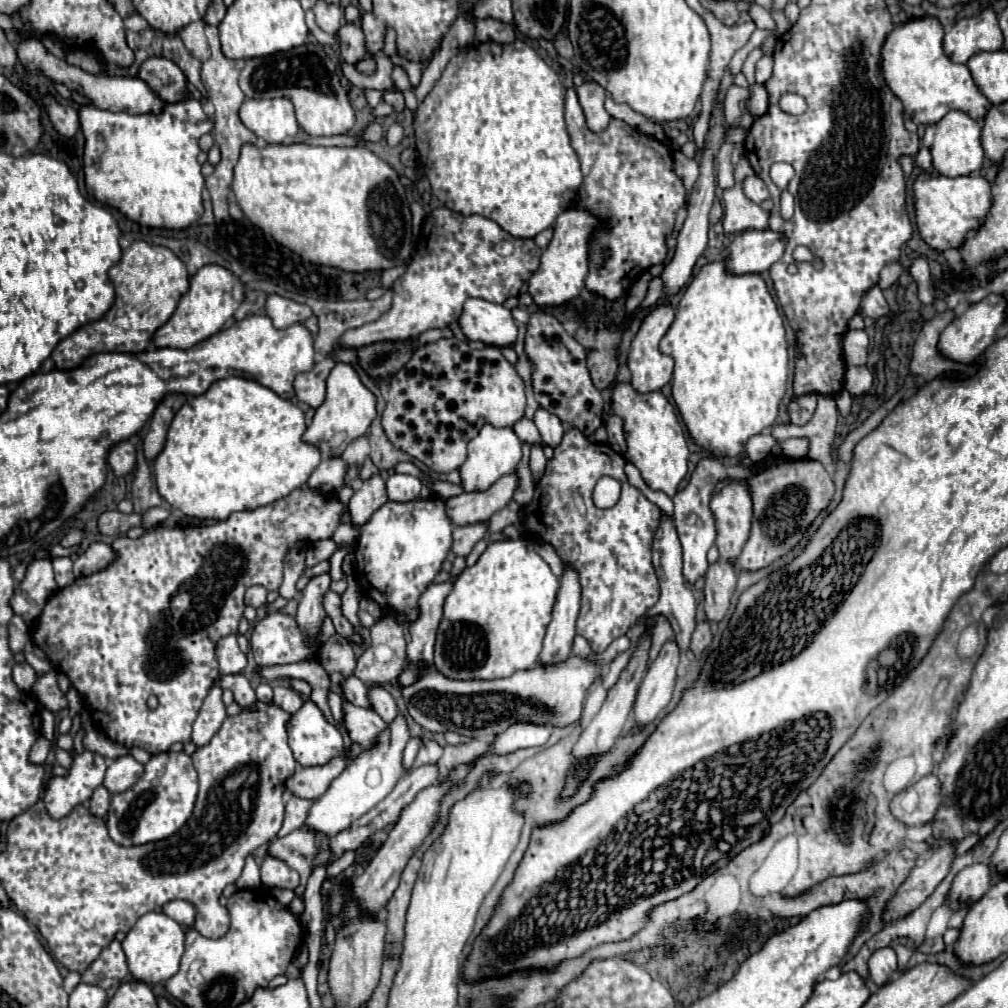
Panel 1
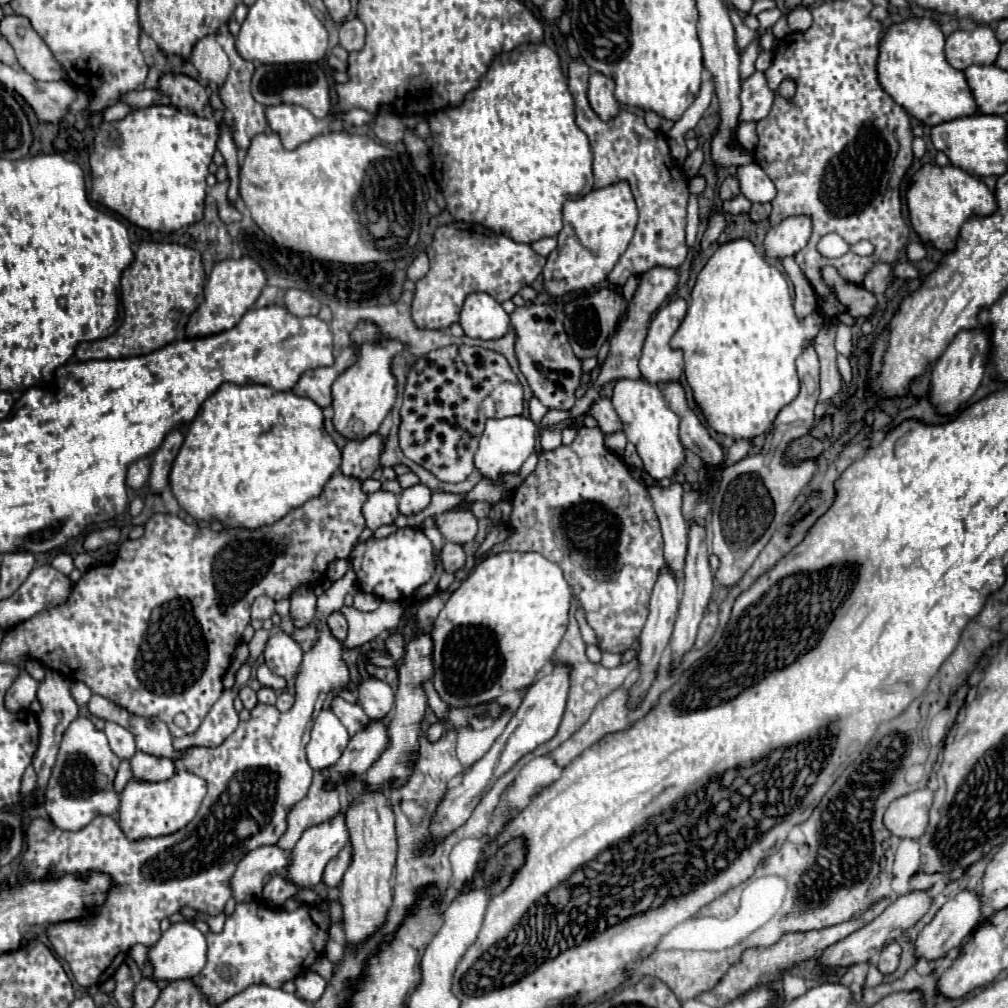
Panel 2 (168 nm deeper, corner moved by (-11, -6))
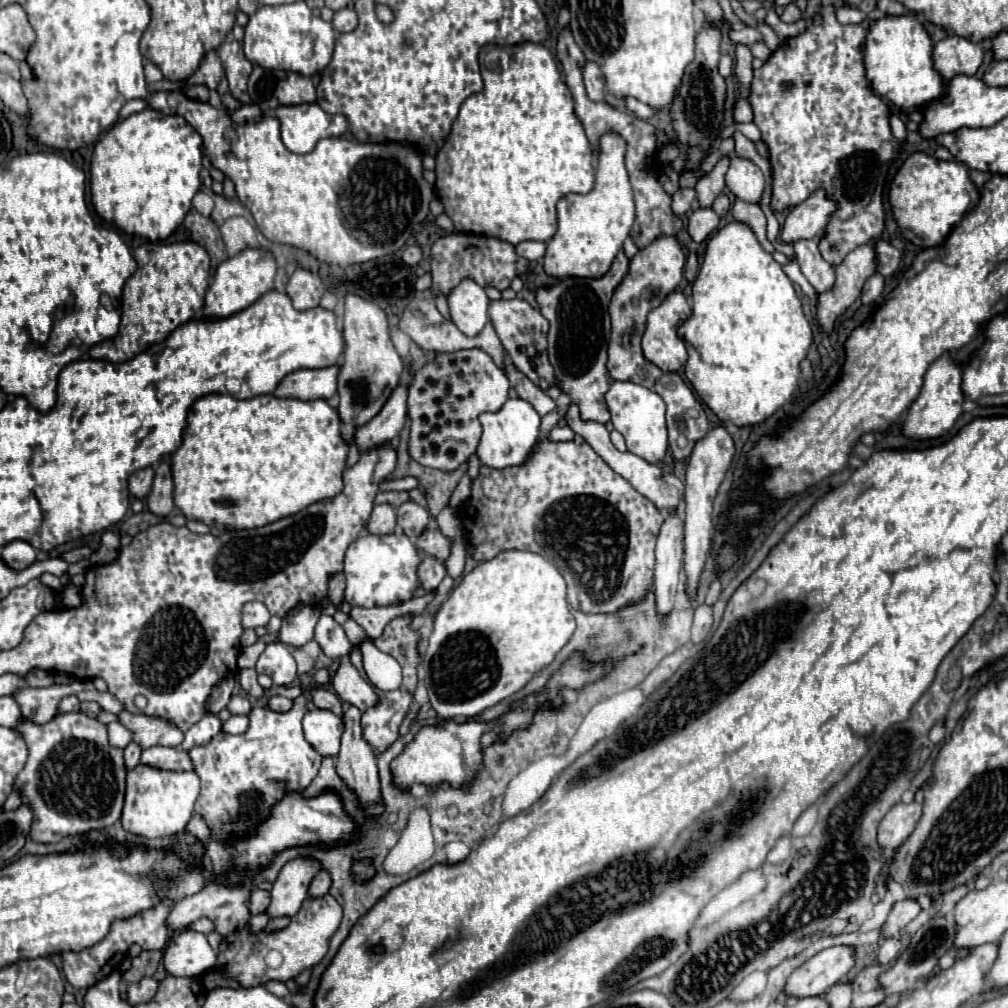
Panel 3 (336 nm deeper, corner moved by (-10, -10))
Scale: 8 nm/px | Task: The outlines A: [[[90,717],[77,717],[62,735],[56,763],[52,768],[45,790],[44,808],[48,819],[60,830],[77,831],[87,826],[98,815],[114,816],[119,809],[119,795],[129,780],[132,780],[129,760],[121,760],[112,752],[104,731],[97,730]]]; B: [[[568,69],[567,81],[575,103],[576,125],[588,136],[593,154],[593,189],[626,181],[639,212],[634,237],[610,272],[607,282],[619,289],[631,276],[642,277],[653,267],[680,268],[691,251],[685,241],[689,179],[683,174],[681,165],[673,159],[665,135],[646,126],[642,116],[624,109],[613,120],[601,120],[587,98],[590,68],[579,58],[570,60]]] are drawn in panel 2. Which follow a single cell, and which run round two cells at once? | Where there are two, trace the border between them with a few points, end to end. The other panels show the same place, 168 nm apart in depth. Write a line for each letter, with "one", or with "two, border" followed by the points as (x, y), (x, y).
A: two, border (121, 760), (112, 782), (113, 788), (119, 794)
B: one

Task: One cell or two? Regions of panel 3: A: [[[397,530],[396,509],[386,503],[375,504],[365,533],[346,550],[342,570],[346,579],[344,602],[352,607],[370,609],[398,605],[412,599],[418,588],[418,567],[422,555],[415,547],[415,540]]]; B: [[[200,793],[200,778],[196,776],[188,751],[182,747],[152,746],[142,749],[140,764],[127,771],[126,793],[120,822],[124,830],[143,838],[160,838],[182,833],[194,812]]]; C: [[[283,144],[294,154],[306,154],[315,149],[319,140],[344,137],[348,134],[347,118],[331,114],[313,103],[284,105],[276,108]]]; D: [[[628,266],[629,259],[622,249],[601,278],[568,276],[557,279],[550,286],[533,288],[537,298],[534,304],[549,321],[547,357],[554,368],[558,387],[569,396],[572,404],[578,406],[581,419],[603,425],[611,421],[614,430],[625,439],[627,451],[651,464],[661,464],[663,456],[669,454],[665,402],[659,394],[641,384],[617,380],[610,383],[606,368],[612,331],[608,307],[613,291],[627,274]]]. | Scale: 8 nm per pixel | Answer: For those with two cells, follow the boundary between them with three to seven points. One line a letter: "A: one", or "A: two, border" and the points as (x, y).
A: two, border (397, 531), (386, 534), (365, 532)
B: two, border (140, 763), (168, 770), (193, 770)
C: one
D: two, border (610, 383), (603, 396), (610, 420)

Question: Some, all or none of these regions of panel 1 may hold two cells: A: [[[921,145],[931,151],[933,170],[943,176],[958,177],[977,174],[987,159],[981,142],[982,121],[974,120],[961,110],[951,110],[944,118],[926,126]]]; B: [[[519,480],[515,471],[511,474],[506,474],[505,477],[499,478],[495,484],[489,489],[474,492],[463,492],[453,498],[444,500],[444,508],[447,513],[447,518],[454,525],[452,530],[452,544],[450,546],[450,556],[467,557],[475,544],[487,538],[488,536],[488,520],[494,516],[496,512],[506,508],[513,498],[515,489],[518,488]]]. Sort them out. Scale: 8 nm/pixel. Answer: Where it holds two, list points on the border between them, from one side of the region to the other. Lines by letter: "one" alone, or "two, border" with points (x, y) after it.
A: one
B: two, border (486, 523), (483, 521), (469, 525), (454, 526)

